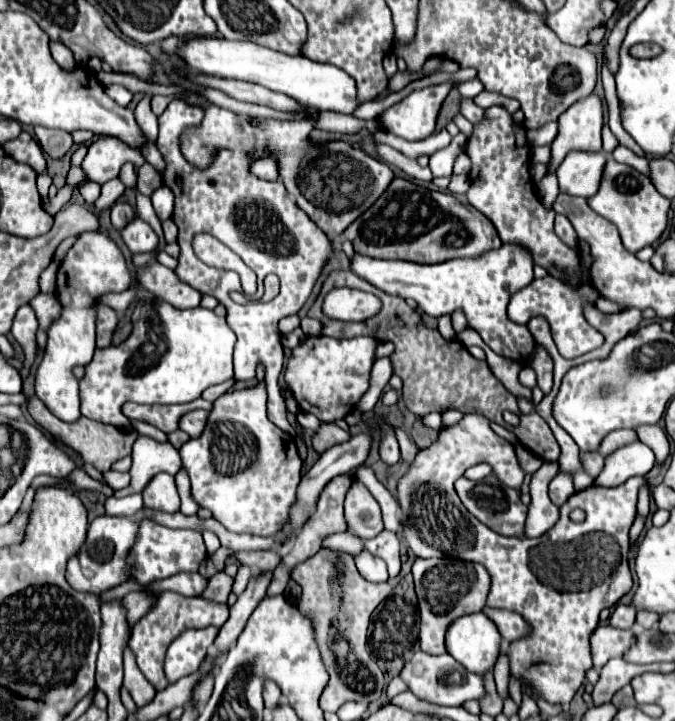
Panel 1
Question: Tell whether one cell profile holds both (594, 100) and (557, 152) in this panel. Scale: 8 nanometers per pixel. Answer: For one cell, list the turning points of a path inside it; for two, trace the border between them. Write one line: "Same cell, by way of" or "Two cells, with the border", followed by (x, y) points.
Same cell, by way of (577, 129)

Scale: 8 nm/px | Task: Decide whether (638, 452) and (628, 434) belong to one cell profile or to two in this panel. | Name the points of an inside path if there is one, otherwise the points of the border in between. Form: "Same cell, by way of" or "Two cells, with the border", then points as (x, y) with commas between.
Two cells, with the border (604, 460), (617, 449), (620, 449), (621, 447), (628, 445), (630, 442), (633, 443), (633, 441), (638, 440)

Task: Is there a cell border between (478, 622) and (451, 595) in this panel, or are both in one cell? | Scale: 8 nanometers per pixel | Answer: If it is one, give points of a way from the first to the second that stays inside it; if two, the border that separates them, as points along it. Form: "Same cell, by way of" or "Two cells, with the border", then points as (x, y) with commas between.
Two cells, with the border (448, 654), (445, 639), (450, 624), (454, 623), (454, 620), (459, 619), (459, 617), (483, 612)

